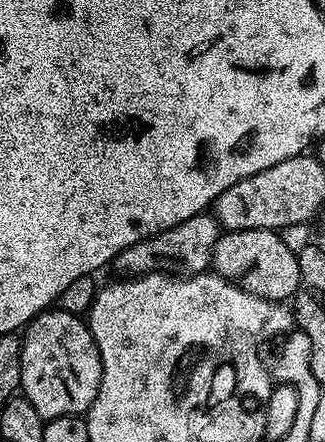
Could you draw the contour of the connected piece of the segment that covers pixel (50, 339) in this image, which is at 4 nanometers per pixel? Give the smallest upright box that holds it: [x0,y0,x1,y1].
[20,307,103,422]

